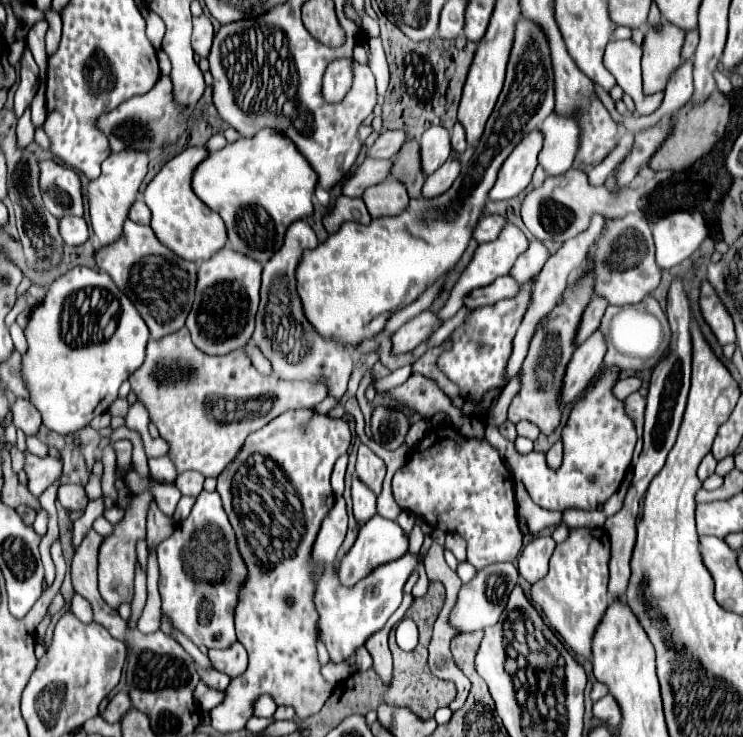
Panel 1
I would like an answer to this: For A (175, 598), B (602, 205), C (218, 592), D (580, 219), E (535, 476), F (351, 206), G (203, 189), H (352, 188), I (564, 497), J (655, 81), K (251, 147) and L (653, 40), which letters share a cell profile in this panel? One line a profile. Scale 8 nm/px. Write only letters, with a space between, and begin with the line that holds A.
A C
B D
E I
F
G K
H
J L

